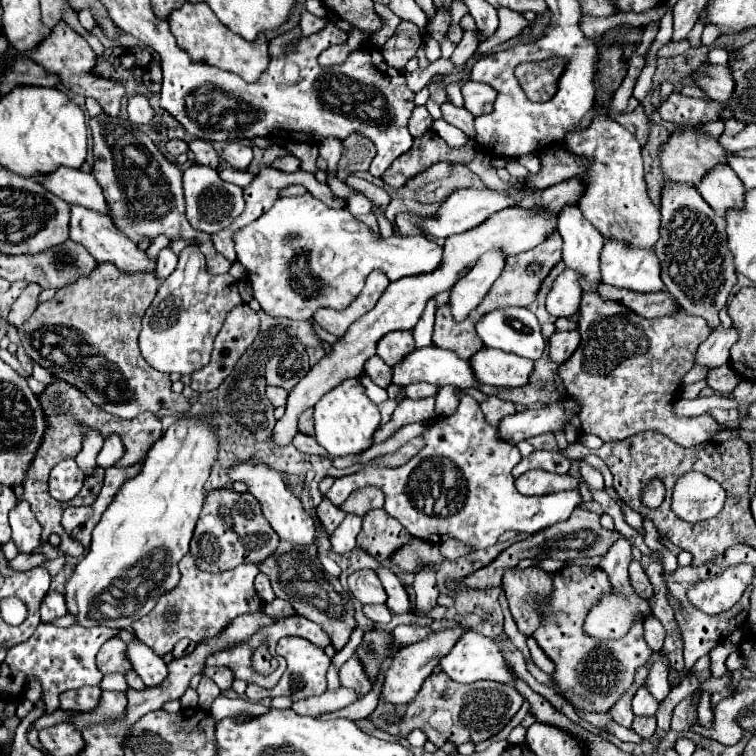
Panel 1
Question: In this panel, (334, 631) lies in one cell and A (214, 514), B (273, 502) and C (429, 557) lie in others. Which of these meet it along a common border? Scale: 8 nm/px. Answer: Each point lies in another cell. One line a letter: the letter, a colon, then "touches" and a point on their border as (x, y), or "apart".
A: touches (272, 553)
B: touches (294, 543)
C: apart

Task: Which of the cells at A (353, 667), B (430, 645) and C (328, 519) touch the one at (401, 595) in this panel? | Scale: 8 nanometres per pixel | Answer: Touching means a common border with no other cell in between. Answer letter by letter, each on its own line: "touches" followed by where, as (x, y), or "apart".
A: apart
B: apart
C: apart

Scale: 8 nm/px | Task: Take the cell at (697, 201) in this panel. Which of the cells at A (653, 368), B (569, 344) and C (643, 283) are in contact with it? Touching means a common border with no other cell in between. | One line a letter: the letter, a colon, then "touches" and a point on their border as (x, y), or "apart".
A: touches (698, 316)
B: apart
C: touches (659, 267)

